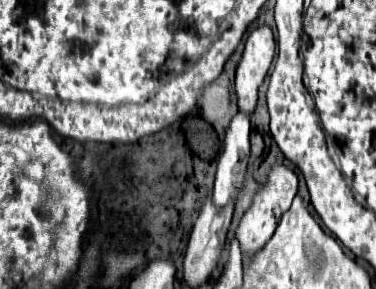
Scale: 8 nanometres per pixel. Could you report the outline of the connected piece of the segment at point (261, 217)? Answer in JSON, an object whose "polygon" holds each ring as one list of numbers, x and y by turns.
{"polygon":[[275,165,269,173,267,185,253,197,251,207,243,215,239,229,237,229,237,241,241,245,241,253,243,253,245,263,249,263,249,259,253,259,253,255,273,237,281,215,291,207,291,201,295,195,297,195,297,175,285,165]]}

